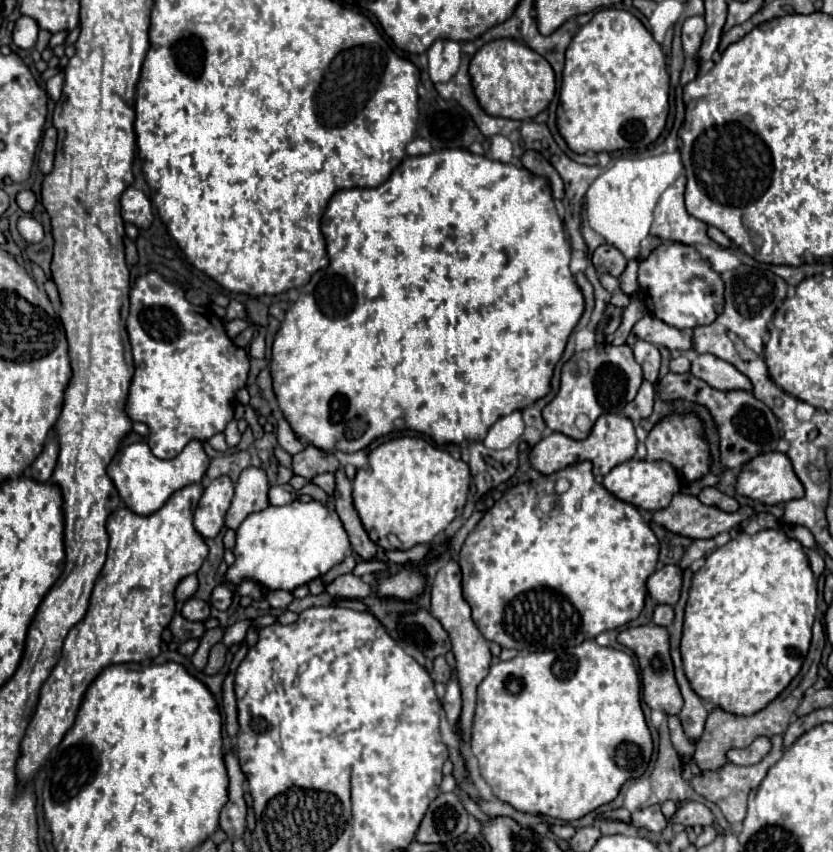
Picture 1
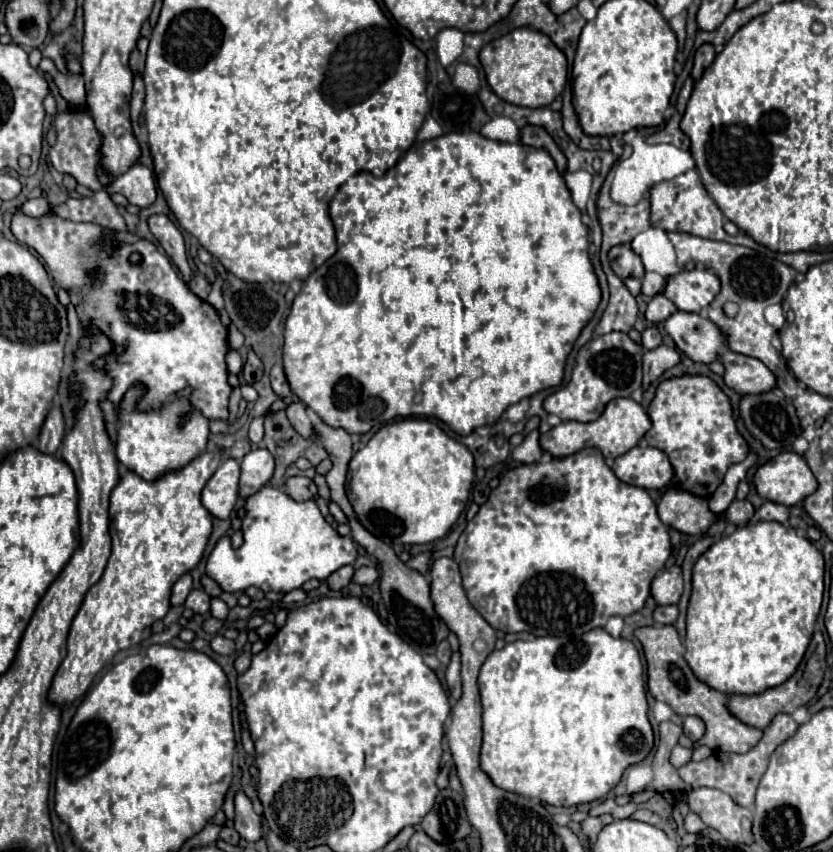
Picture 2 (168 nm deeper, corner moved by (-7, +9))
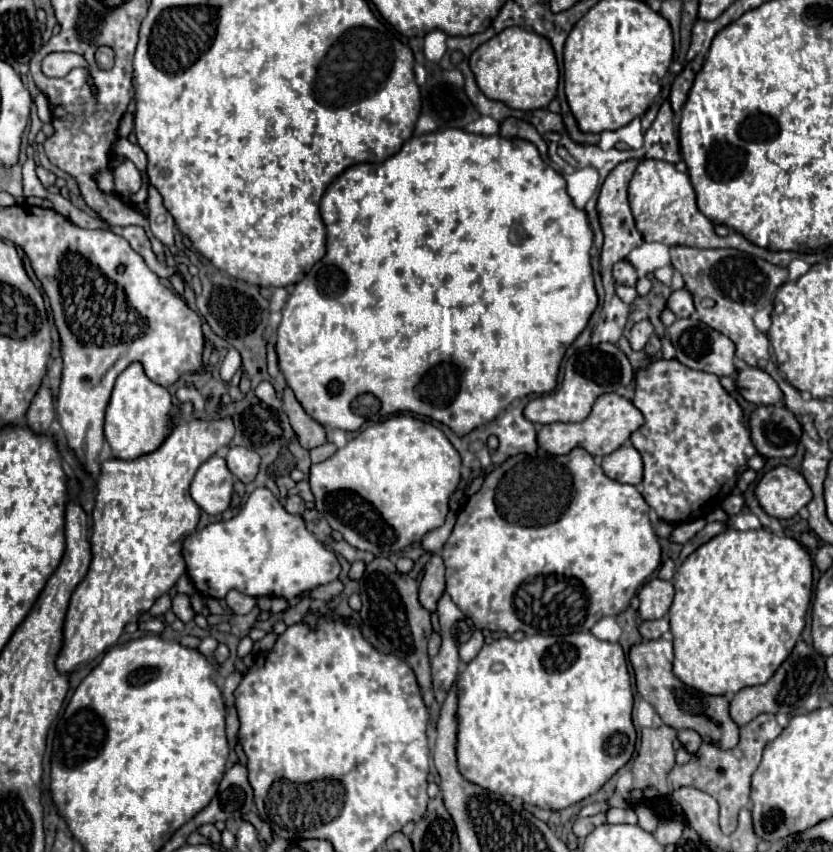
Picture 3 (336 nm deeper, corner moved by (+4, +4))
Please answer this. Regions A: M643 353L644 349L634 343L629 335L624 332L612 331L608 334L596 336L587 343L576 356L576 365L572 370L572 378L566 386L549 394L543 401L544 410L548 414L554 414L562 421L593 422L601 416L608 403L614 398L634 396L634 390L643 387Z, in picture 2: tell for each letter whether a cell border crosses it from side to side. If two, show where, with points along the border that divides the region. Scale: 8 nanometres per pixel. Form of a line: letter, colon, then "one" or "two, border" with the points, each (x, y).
A: one

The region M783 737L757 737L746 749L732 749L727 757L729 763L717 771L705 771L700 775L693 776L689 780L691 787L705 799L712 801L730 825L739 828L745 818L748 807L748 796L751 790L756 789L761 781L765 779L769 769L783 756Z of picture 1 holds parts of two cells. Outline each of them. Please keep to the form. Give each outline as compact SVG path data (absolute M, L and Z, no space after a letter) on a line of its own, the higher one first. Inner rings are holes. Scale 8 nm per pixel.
M775 735L770 737L772 746L771 751L755 765L740 766L734 765L734 763L727 763L725 767L717 771L705 771L700 775L693 776L689 780L691 787L699 793L705 799L712 801L714 805L717 805L718 809L723 812L723 816L730 825L739 828L745 818L748 807L748 796L751 790L756 789L761 781L765 779L769 769L774 763L777 763L781 756L783 756L783 737L782 735Z
M757 737L753 743L746 749L732 749L729 751L727 757L730 763L740 766L755 765L771 751L771 738L770 737Z

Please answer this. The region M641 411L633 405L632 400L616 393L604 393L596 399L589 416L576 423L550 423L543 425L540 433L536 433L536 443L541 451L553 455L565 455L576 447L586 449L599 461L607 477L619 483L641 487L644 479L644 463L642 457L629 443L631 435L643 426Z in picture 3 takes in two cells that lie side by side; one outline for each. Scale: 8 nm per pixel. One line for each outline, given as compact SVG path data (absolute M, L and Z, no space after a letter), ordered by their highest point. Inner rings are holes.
M604 393L596 399L589 416L576 423L550 423L543 425L540 433L536 433L536 443L541 451L553 455L565 455L576 447L586 449L597 460L616 452L623 444L629 443L631 435L643 426L641 411L633 405L632 400L616 393Z
M623 444L616 452L602 457L599 464L605 475L613 481L641 487L644 479L644 463L632 444Z

